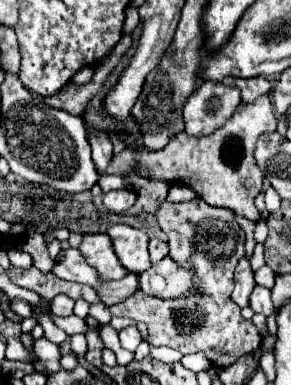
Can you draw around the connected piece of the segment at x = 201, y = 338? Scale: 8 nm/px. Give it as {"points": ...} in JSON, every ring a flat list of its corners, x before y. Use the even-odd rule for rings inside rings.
{"points":[[193,199,193,201,183,201,183,203,161,203,161,207,155,213,155,219,161,227,161,231,169,237,167,245,169,245,169,257,179,263,185,269,193,269,195,277,193,277,193,291,197,293,195,299,187,299,191,301,193,307,185,307,185,299,177,299,175,305,179,307,171,307,171,301,155,301,155,307,145,307,145,299,127,299,119,305,111,307,111,315,113,317,127,317,133,321,143,321,147,325,147,343,149,345,167,345,173,347,177,351,181,351,183,355,189,353,205,353,205,357,215,365,215,367,229,367,233,365,239,357,257,351,261,347,261,335,257,331,257,327,241,317,241,307,237,307,237,303,231,301,231,291,233,291,233,271,239,263,239,259,245,255,243,245,245,245,245,233,241,231,241,227,235,221,235,213,227,211,227,209,219,209,219,207,211,207,207,205,203,199]]}

